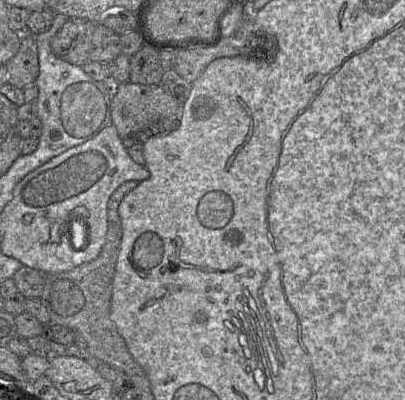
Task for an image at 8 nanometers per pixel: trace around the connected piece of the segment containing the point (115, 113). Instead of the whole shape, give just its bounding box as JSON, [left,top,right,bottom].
[111,83,181,138]

